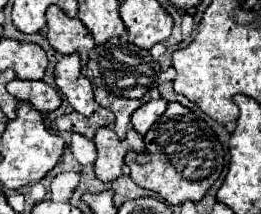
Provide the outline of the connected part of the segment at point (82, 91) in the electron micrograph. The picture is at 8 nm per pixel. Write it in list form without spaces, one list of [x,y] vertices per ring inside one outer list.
[[[70,53],[64,55],[54,69],[56,75],[56,85],[68,99],[68,103],[82,115],[90,117],[96,109],[96,101],[92,95],[92,85],[84,75],[80,73],[80,55]]]

